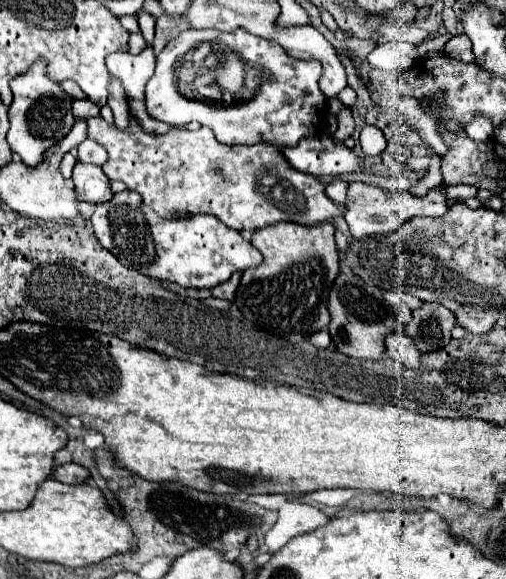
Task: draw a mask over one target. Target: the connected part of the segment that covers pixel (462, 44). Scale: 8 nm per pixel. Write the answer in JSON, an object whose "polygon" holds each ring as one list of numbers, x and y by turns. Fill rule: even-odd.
{"polygon":[[464,34,454,36,446,42,446,56,456,58,460,62,474,62,474,54,472,54,472,46,468,42,468,38]]}

